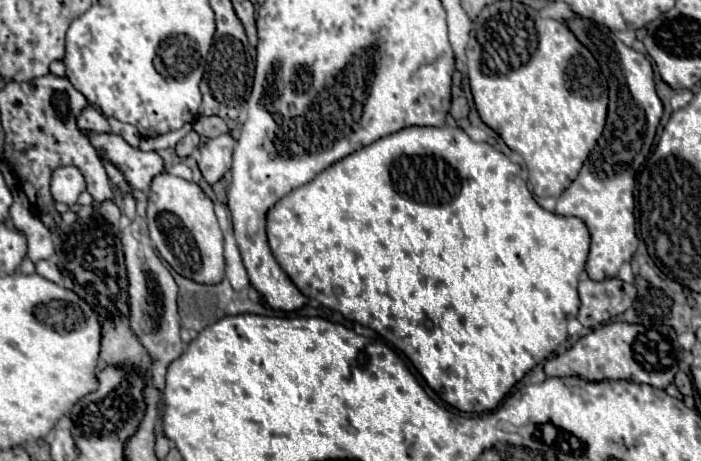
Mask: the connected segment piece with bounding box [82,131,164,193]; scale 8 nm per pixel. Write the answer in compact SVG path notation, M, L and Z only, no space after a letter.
M82 131L100 159L114 163L122 171L126 183L136 191L150 191L150 179L164 171L164 163L156 151L140 151L130 147L120 135Z

